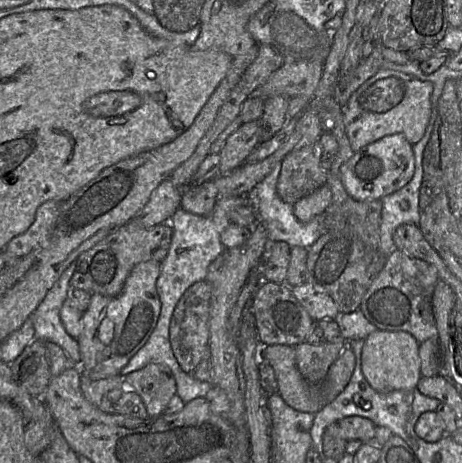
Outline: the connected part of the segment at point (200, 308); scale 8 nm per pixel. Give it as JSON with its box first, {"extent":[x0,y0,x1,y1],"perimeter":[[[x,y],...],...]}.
{"extent":[170,280,210,373],"perimeter":[[[206,280],[196,282],[182,295],[172,315],[170,343],[179,365],[187,373],[193,373],[208,353],[210,298],[210,284]]]}

